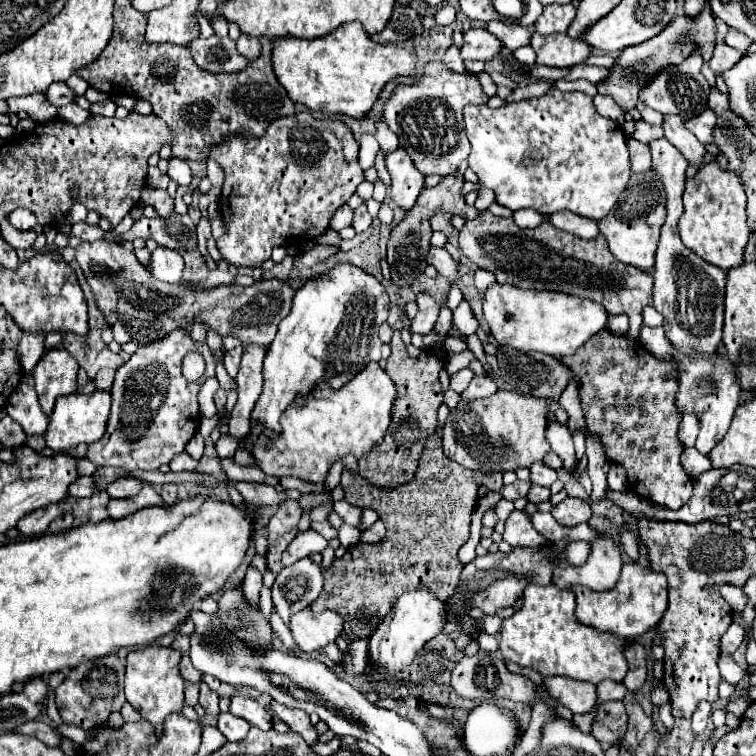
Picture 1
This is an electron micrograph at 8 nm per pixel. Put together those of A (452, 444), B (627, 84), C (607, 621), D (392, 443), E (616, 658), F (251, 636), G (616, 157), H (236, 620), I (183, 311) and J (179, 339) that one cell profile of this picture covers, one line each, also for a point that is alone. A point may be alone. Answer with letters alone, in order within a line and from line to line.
A
B
C
D
E
F H
G
I
J

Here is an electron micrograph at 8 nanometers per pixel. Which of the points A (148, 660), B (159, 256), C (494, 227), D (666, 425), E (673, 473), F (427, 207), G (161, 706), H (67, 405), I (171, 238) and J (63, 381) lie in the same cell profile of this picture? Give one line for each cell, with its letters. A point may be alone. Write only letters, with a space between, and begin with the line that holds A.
A G
B
C
D E
F
H
I
J

